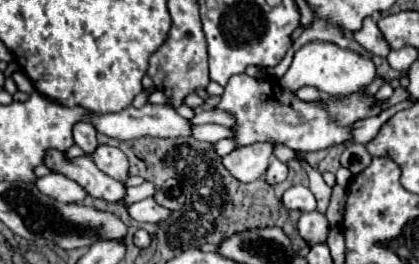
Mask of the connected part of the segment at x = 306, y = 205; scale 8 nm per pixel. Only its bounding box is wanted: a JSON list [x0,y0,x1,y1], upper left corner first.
[282,185,316,211]

